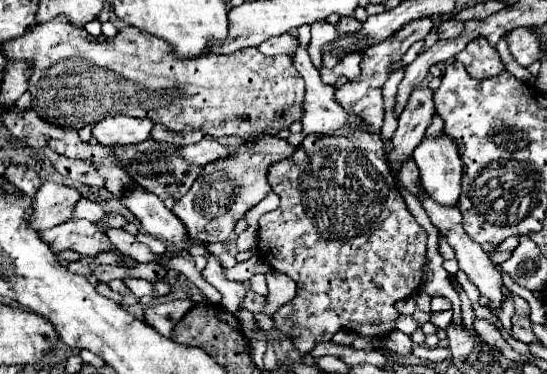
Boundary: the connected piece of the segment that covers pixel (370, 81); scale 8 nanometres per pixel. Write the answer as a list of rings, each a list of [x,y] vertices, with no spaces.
[[[423,18],[423,20],[413,20],[409,22],[405,28],[401,28],[393,38],[387,38],[375,46],[371,46],[365,54],[363,54],[363,60],[361,60],[361,74],[349,82],[345,82],[343,86],[339,86],[335,90],[335,100],[343,106],[343,110],[347,110],[347,114],[355,114],[357,118],[363,118],[363,126],[359,126],[359,130],[337,130],[335,134],[325,134],[323,138],[305,138],[299,146],[299,150],[295,150],[295,154],[291,154],[291,158],[285,158],[283,162],[275,162],[275,166],[271,166],[271,170],[267,172],[267,182],[271,186],[271,190],[281,198],[281,204],[277,210],[273,212],[267,212],[259,218],[259,256],[275,270],[275,272],[281,272],[281,274],[287,274],[295,284],[297,284],[297,296],[293,300],[289,300],[285,306],[279,308],[279,312],[273,316],[273,324],[279,332],[283,332],[287,338],[295,340],[295,348],[301,352],[301,354],[309,354],[319,342],[329,342],[333,338],[335,332],[339,330],[353,330],[361,336],[369,336],[369,338],[383,338],[387,332],[395,330],[395,320],[399,318],[399,312],[395,308],[395,302],[399,300],[405,300],[409,298],[423,282],[423,266],[425,266],[425,242],[427,242],[427,234],[425,230],[415,222],[415,218],[411,218],[411,212],[407,210],[405,202],[403,202],[403,196],[399,194],[399,190],[395,188],[395,180],[391,176],[391,170],[389,170],[389,164],[385,160],[385,150],[383,150],[383,140],[379,138],[379,130],[381,130],[381,124],[383,124],[383,98],[381,98],[381,86],[385,84],[387,80],[387,74],[389,74],[389,68],[393,62],[401,60],[403,54],[409,50],[409,46],[417,40],[423,40],[429,30],[431,30],[433,22],[429,18]]]

